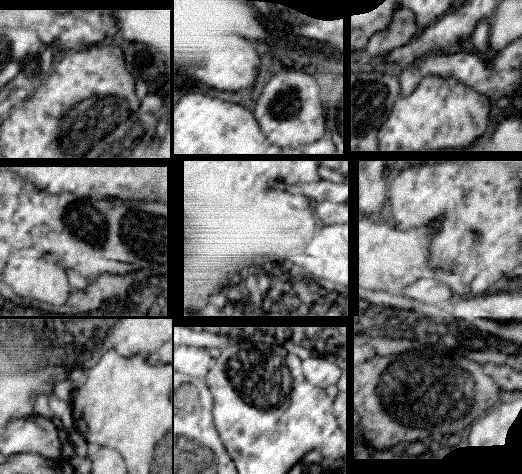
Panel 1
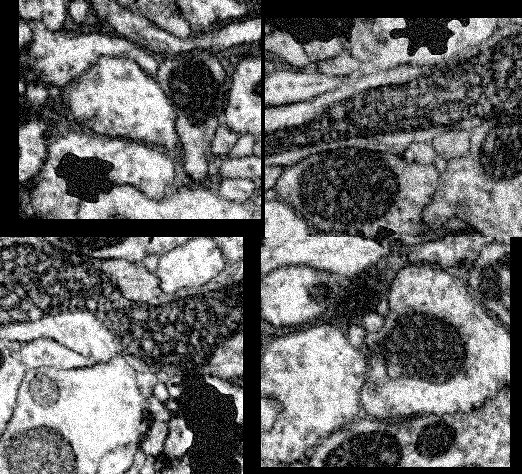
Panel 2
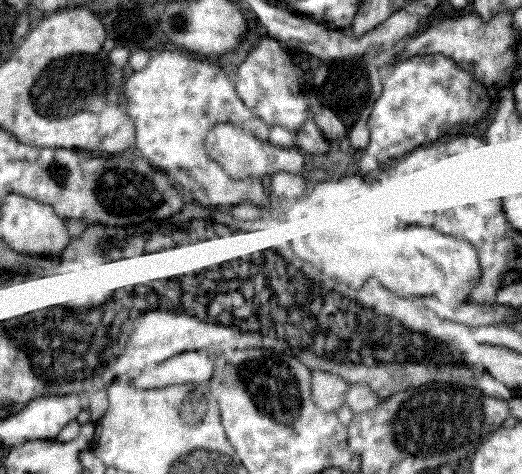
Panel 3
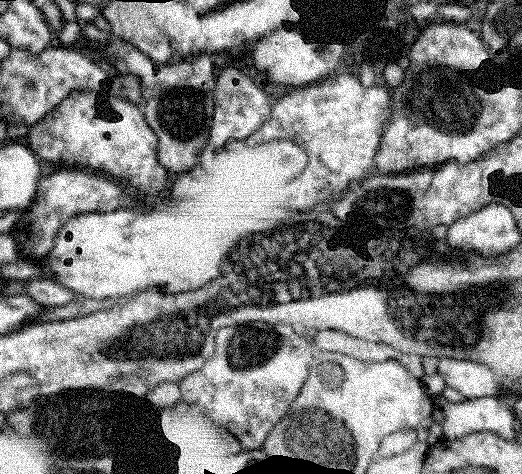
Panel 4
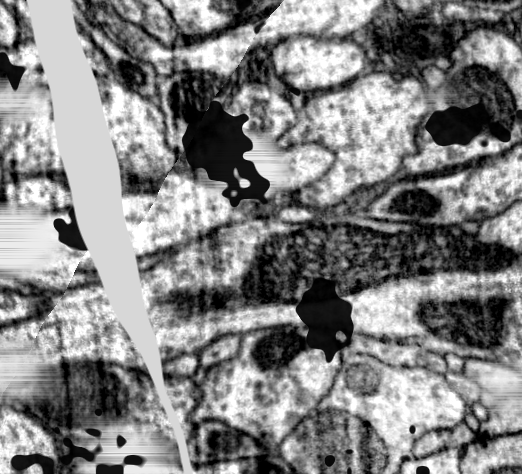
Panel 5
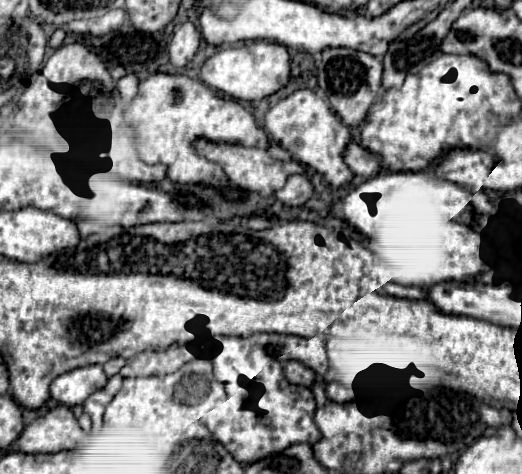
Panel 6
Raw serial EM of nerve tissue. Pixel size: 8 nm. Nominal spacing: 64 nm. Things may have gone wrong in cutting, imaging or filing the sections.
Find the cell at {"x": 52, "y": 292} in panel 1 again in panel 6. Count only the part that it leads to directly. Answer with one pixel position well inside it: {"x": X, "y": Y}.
{"x": 27, "y": 236}

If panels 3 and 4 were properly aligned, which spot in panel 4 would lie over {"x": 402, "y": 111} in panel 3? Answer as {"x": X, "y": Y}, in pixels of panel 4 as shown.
{"x": 122, "y": 142}

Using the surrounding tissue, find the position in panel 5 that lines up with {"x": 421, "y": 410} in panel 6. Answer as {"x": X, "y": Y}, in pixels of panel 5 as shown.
{"x": 91, "y": 388}

